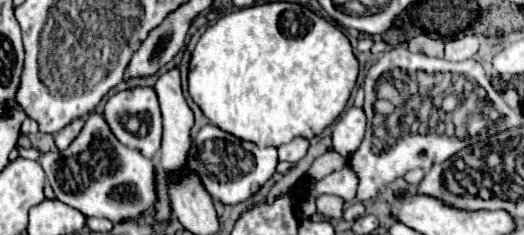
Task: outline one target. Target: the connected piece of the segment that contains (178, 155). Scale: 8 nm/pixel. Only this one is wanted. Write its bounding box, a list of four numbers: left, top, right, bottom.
[155,70,193,172]

